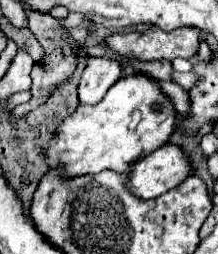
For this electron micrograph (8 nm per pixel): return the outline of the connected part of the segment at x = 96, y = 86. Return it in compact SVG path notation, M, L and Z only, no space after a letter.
M89 58L83 70L77 98L79 104L97 104L103 100L107 90L121 78L121 62L111 58Z

